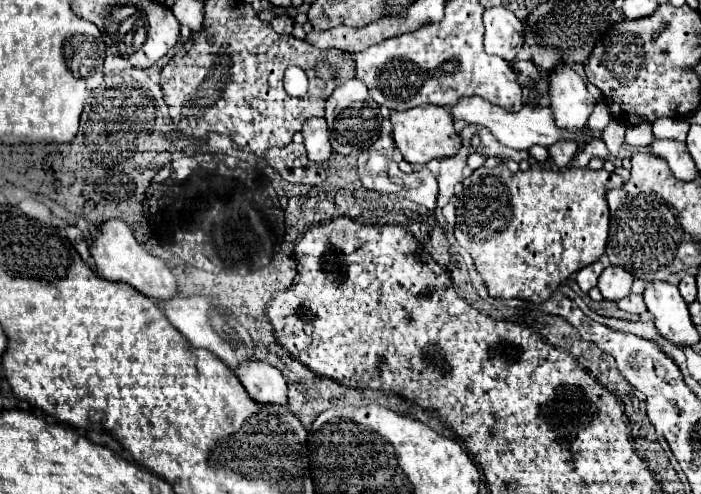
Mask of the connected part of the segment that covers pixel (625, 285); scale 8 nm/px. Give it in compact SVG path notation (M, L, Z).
M608 265L600 279L598 279L598 289L602 293L604 299L608 301L620 301L626 295L630 295L630 287L632 287L632 275L616 265Z

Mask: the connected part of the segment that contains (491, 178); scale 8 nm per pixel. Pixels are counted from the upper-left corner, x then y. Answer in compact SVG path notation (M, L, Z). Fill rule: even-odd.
M506 165L492 169L480 167L462 181L464 189L456 195L456 229L458 243L472 255L478 273L482 275L490 297L526 299L532 303L546 301L556 287L572 273L600 259L606 249L610 213L606 191L622 187L622 177L606 169L568 169L552 171L534 165L526 171L508 173Z

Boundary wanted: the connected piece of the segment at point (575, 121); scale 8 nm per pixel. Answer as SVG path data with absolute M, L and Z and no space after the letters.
M564 63L550 73L550 99L556 125L564 129L584 127L596 105L596 99L586 89L586 81Z

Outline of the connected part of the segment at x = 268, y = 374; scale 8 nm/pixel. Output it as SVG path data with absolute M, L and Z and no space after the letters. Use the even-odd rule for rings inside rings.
M262 361L242 363L236 375L248 395L260 405L278 405L288 409L288 385L278 369Z

